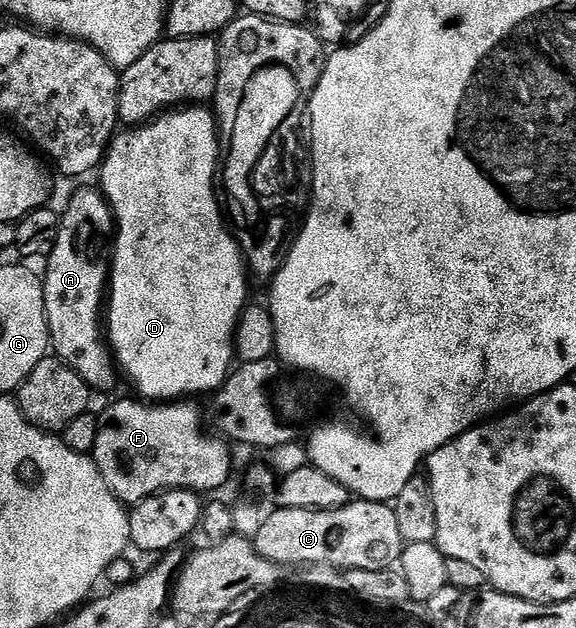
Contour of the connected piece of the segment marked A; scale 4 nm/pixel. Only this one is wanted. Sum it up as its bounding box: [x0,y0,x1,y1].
[44,189,119,391]

